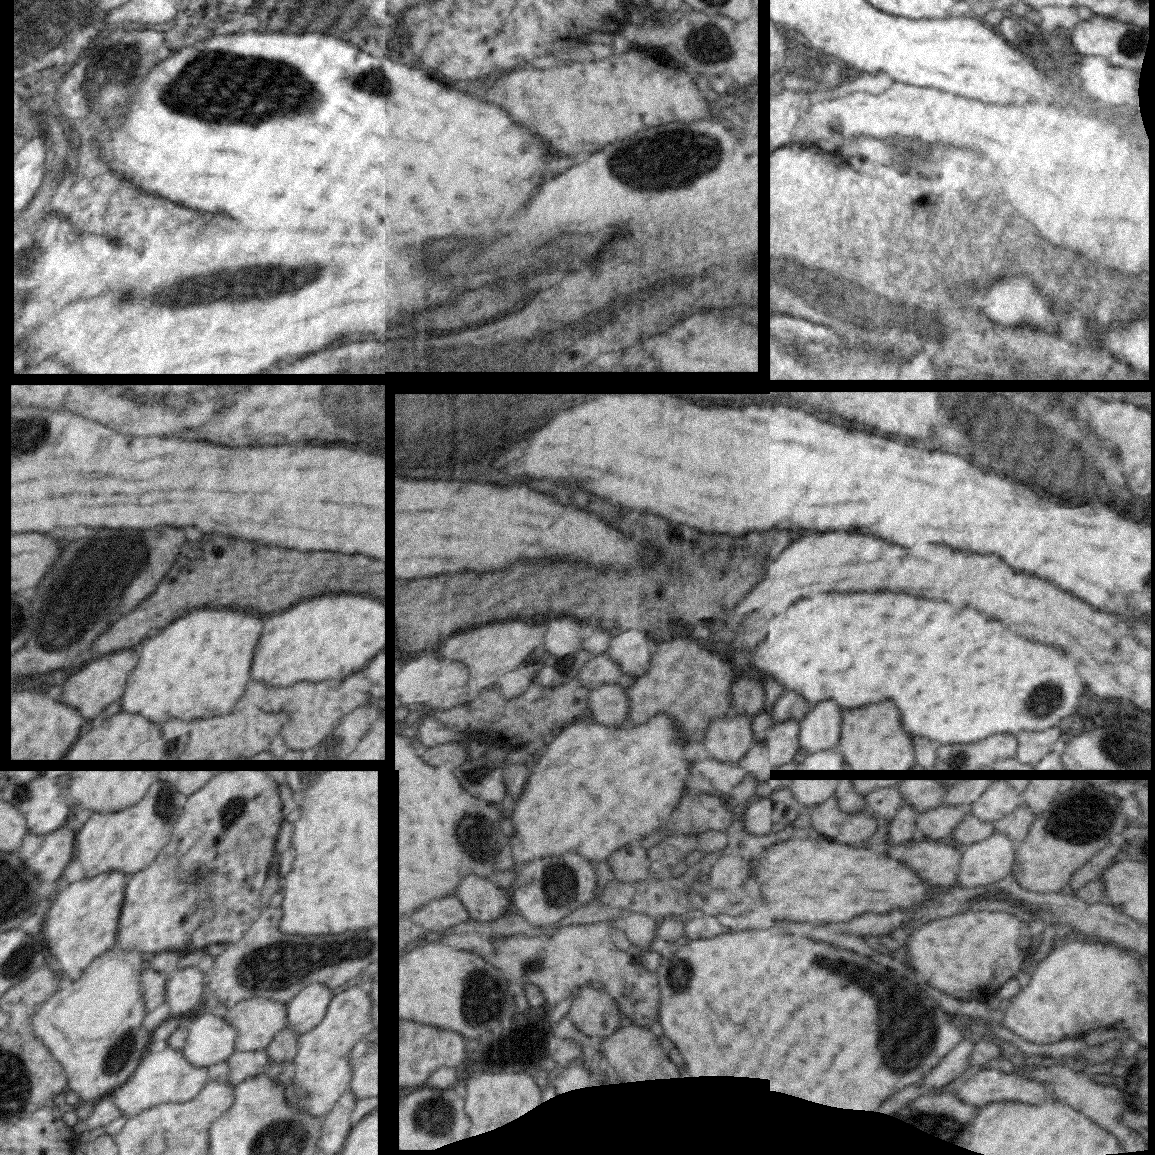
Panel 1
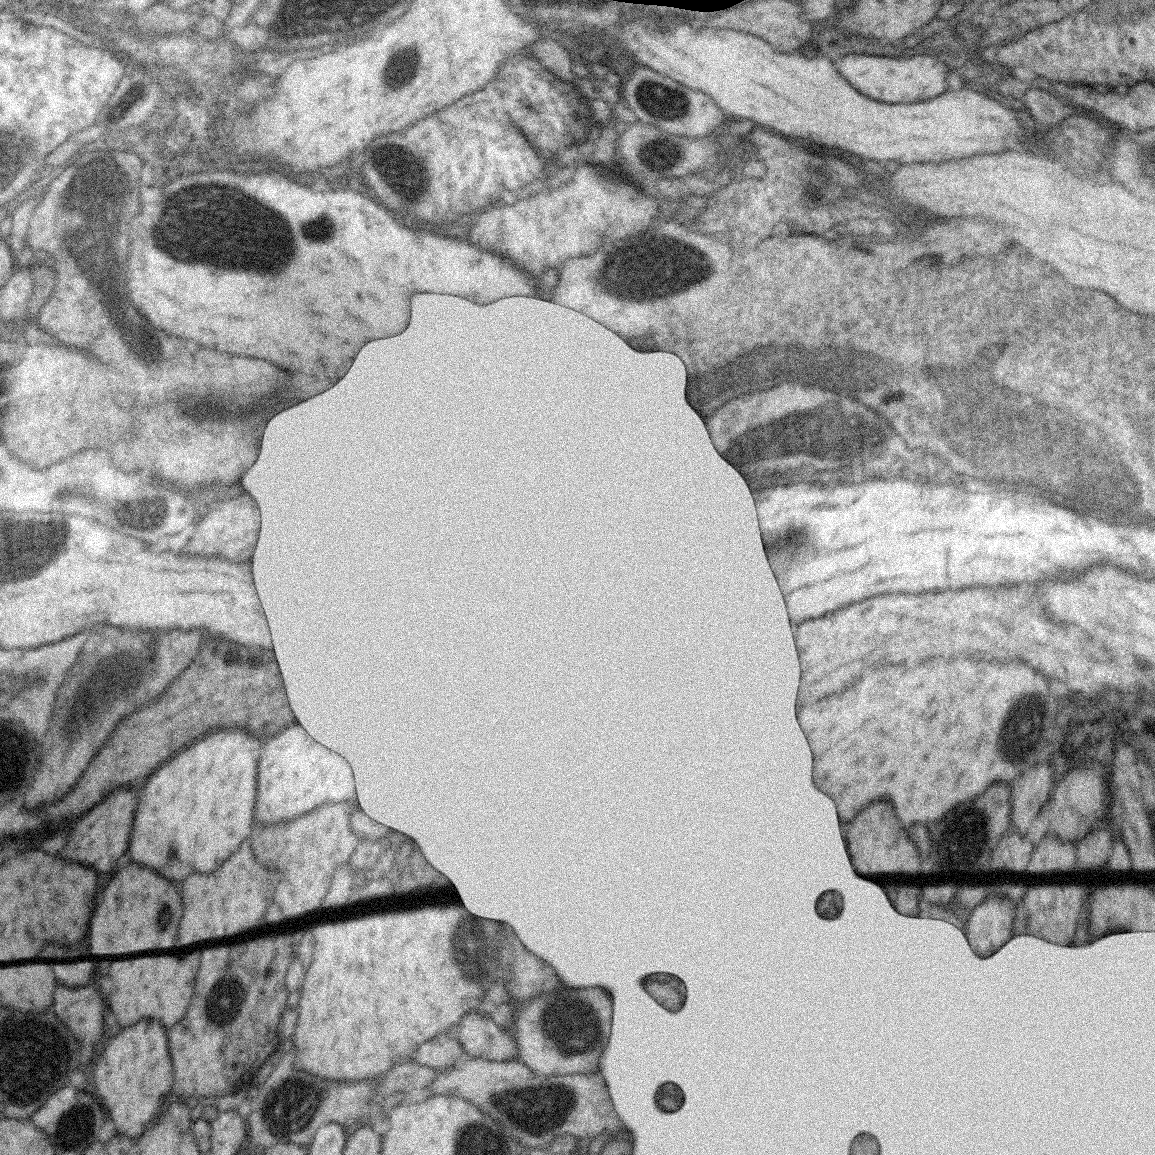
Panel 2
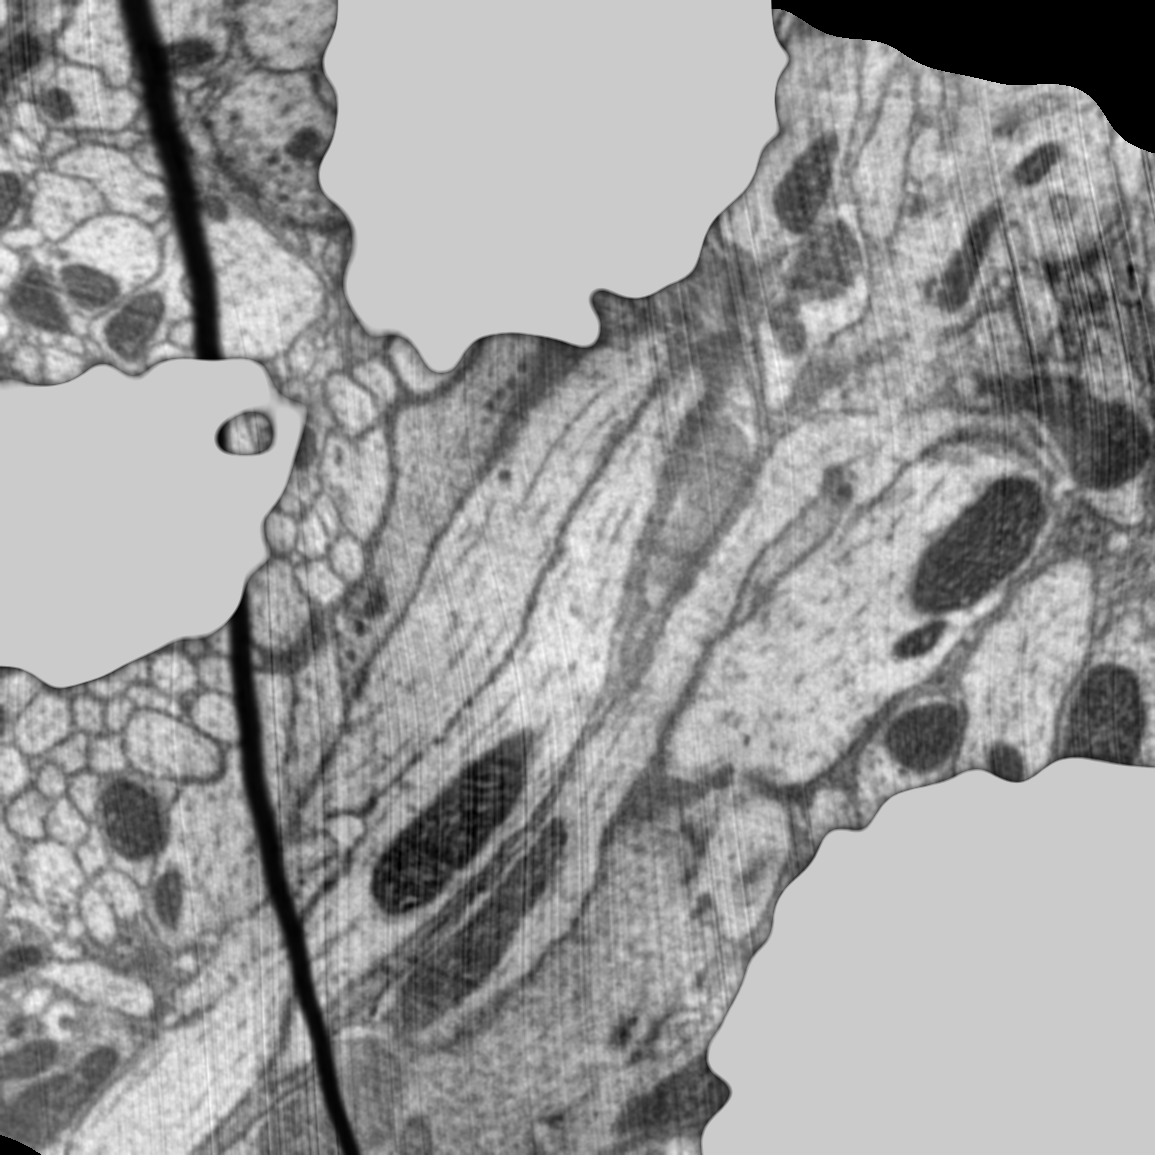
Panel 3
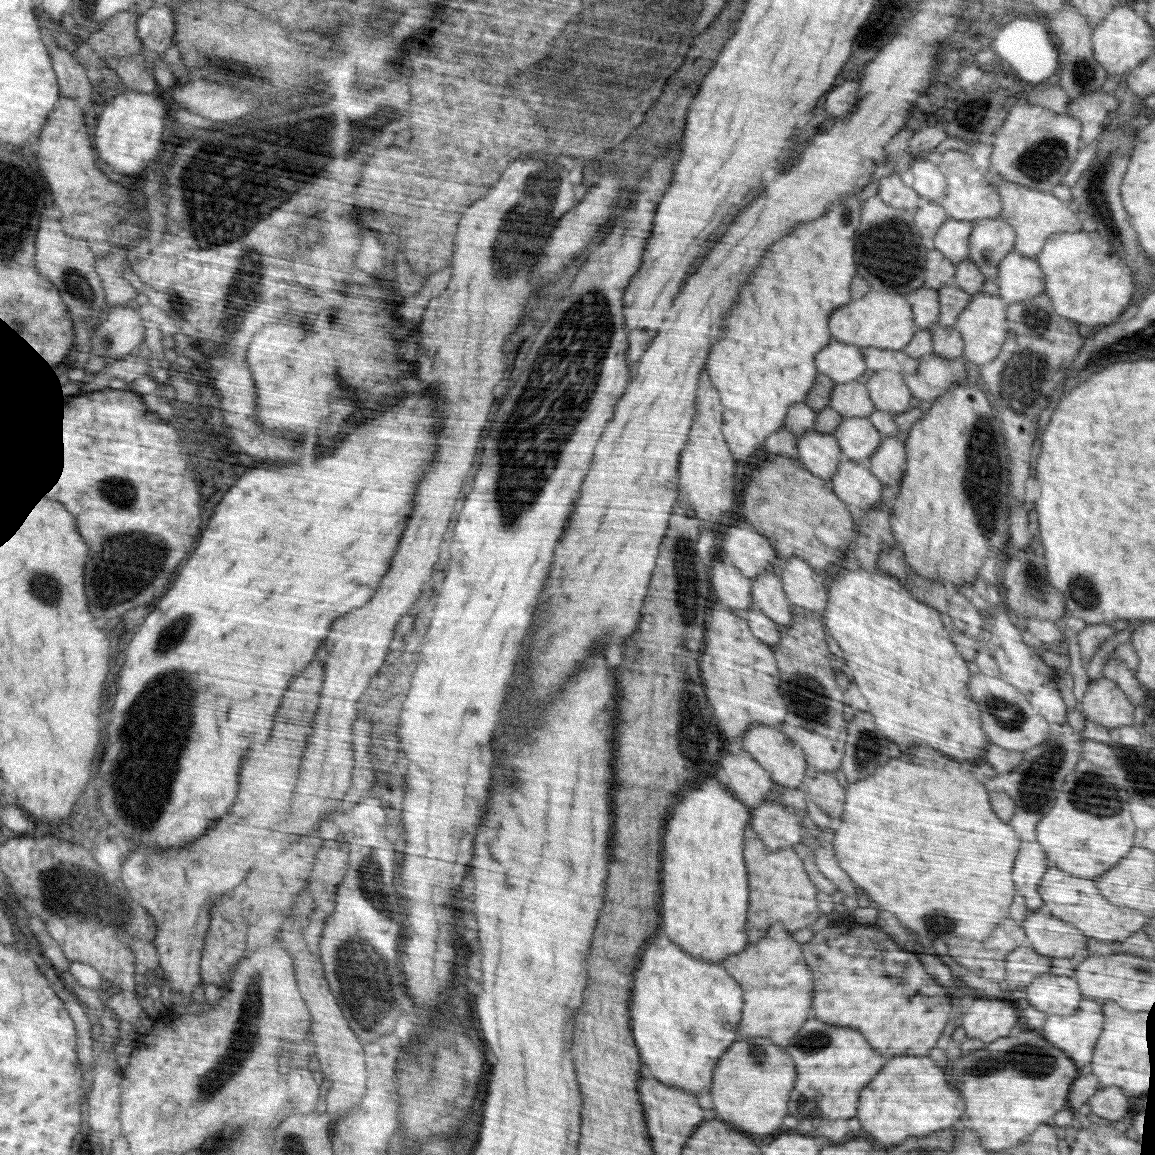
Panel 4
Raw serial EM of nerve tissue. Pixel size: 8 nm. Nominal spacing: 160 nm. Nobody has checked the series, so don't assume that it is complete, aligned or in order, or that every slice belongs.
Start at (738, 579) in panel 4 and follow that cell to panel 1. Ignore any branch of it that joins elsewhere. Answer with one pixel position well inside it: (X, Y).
(561, 639)

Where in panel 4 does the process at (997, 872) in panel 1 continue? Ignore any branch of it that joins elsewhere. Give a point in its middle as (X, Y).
(1022, 279)

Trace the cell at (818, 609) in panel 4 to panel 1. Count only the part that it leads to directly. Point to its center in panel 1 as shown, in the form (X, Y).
(607, 708)

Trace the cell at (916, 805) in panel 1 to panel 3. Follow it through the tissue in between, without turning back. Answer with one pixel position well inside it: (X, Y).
(104, 756)

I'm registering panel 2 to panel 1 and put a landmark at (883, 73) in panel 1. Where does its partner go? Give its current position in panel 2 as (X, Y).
(882, 148)

